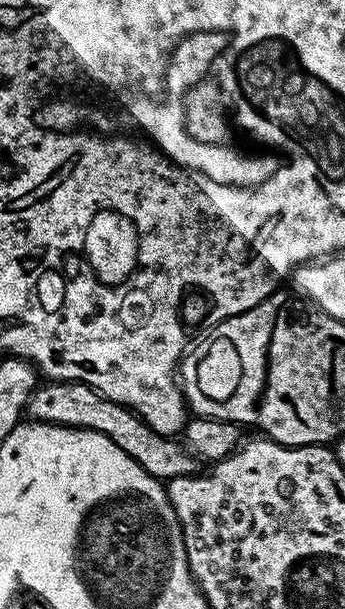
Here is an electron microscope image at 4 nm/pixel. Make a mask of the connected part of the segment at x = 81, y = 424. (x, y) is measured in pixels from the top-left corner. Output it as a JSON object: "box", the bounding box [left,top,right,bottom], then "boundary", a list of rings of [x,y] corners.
{"box":[26,381,198,481],"boundary":[[[48,381],[37,386],[28,399],[26,415],[29,420],[37,423],[59,423],[61,427],[78,427],[85,431],[102,433],[110,437],[110,441],[114,441],[118,449],[134,457],[134,461],[138,461],[138,465],[142,465],[146,473],[161,481],[197,474],[198,460],[186,449],[183,442],[166,435],[159,435],[136,414],[133,408],[124,407],[120,403],[115,403],[113,399],[107,399],[89,383]]]}

